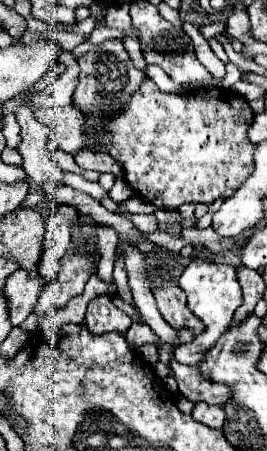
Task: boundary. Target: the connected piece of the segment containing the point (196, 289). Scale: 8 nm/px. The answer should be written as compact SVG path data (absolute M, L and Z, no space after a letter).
M196 257L196 259L190 261L190 265L184 269L184 273L182 273L182 277L180 277L178 283L188 293L188 307L190 307L190 311L196 317L200 317L204 321L204 325L206 325L204 333L190 347L182 347L182 349L174 351L174 359L178 363L194 365L196 359L200 359L202 351L206 347L210 347L210 345L216 343L216 339L224 331L224 327L230 327L232 315L234 315L234 311L242 303L242 291L240 291L240 285L238 285L236 269L232 265L210 263L210 261L204 261L200 257Z

